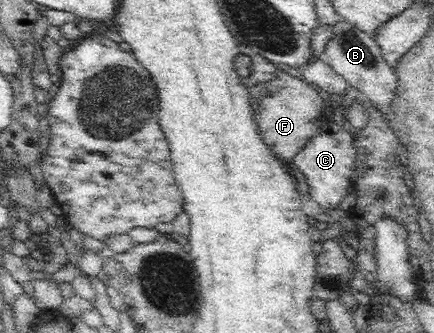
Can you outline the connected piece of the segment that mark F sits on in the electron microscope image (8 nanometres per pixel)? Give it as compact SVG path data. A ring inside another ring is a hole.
M282 69L276 71L273 80L248 86L247 89L258 103L257 107L254 107L253 117L259 125L263 141L283 162L293 160L309 138L317 134L319 116L325 108L325 100L319 94L319 89L305 79L301 80Z

